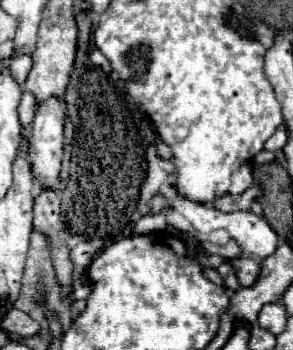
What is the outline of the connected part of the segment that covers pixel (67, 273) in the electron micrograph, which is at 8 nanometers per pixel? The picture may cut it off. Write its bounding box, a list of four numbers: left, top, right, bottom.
[33,192,73,288]

